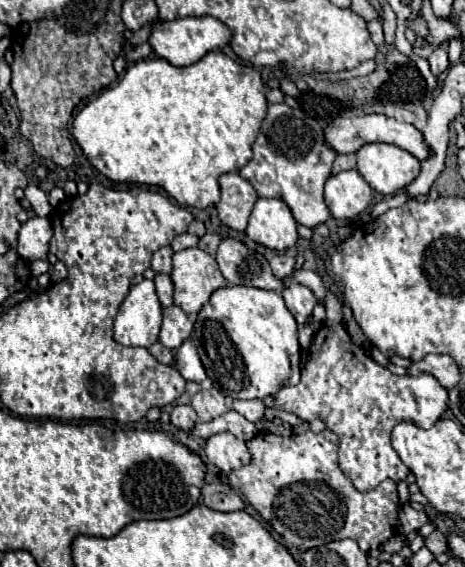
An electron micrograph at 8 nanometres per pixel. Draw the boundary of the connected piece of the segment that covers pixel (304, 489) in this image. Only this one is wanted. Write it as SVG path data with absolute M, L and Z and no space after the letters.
M331 429L283 437L257 433L247 441L251 463L229 473L229 485L239 489L245 501L271 523L285 547L307 551L335 539L355 539L363 551L379 549L397 533L399 495L397 483L385 479L371 491L357 491L339 469L339 437Z

